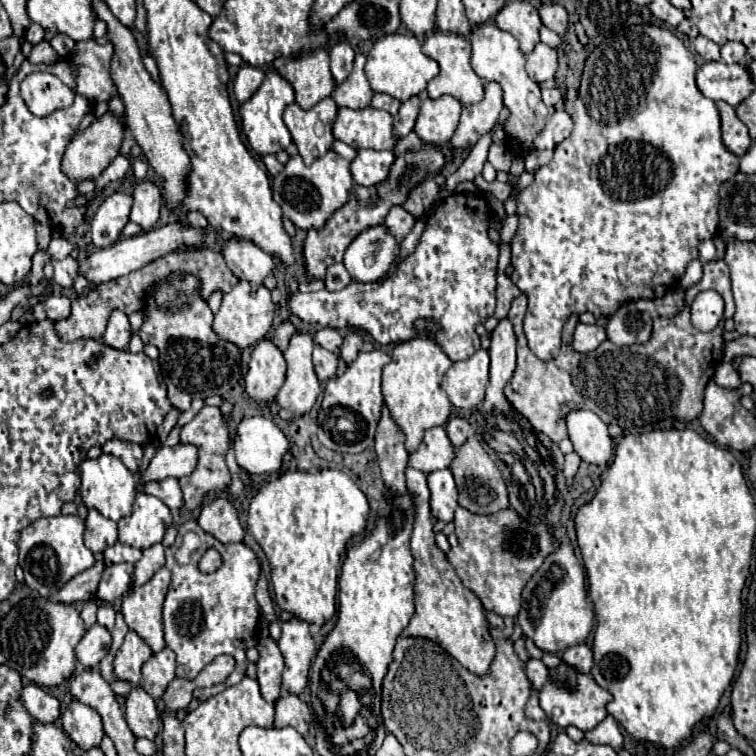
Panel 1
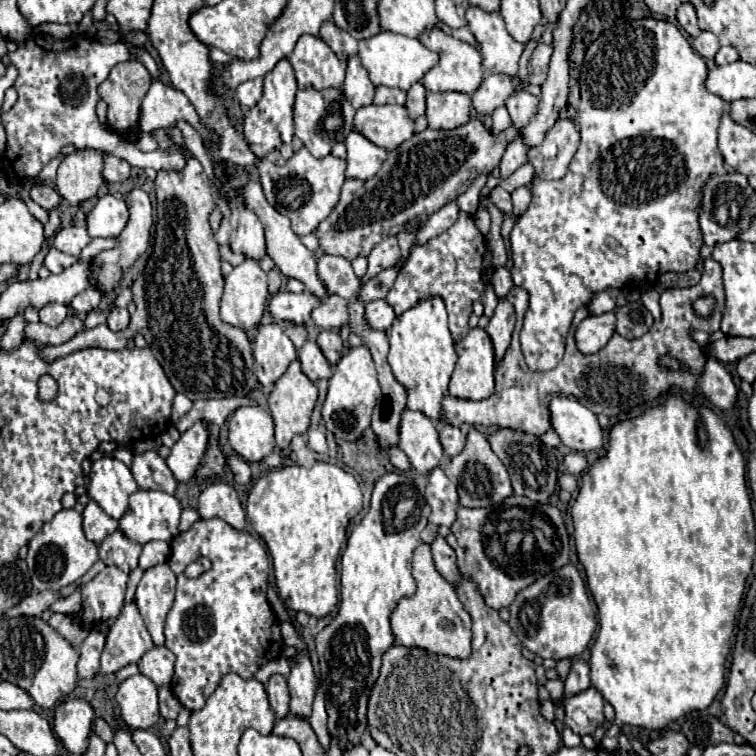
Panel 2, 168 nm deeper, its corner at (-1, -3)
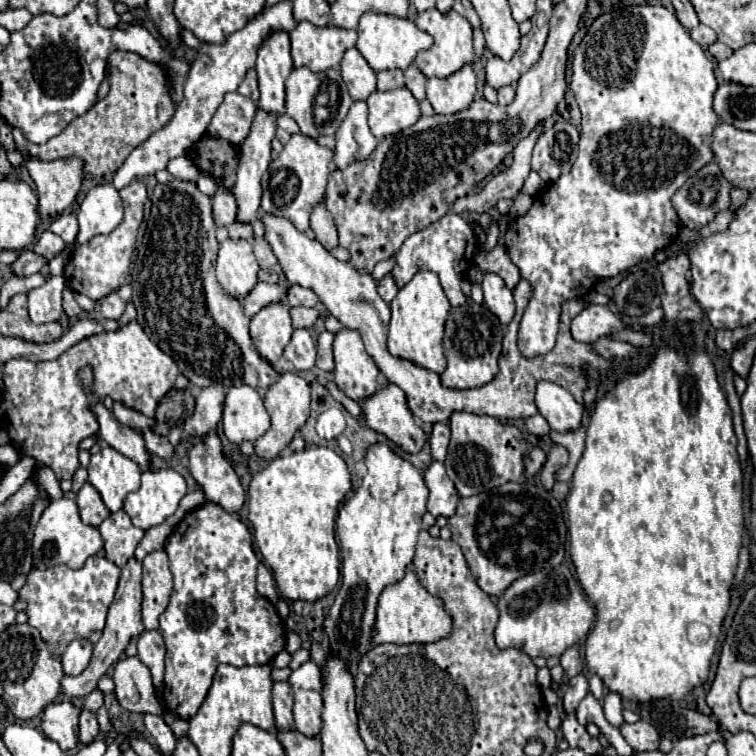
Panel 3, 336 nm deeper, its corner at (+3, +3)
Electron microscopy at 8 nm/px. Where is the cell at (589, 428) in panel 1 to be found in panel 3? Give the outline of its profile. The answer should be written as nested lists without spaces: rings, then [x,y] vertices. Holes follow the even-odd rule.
[[[540,381],[536,387],[536,407],[540,415],[548,421],[552,431],[558,433],[570,433],[578,431],[584,417],[584,405],[578,403],[572,393],[568,393],[564,387]]]

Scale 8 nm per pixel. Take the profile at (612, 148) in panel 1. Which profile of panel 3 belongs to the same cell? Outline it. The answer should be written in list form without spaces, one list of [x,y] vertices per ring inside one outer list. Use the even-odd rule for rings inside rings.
[[[662,5],[628,7],[628,9],[622,9],[622,11],[600,15],[592,23],[592,27],[588,29],[582,43],[576,49],[574,63],[572,63],[570,89],[574,91],[576,101],[578,101],[580,111],[582,111],[578,157],[576,157],[576,161],[574,161],[574,165],[572,165],[572,169],[568,173],[560,175],[554,183],[548,183],[546,189],[540,195],[534,197],[532,207],[528,209],[528,213],[524,217],[518,217],[516,221],[512,221],[506,235],[504,235],[506,249],[508,249],[508,255],[510,255],[512,263],[520,269],[520,277],[526,279],[532,285],[532,297],[530,297],[530,303],[528,303],[524,315],[522,315],[520,329],[518,329],[518,349],[526,359],[546,355],[546,353],[550,353],[554,349],[564,301],[574,299],[574,297],[586,297],[592,291],[596,281],[616,277],[616,275],[628,271],[630,267],[638,265],[640,261],[652,259],[656,251],[668,247],[670,243],[674,243],[678,239],[680,229],[684,225],[682,225],[682,221],[680,221],[680,217],[678,217],[678,213],[676,213],[676,209],[672,205],[672,195],[686,183],[686,179],[690,179],[696,171],[700,171],[706,163],[710,163],[714,159],[714,153],[712,153],[712,147],[710,147],[710,135],[712,135],[714,127],[718,125],[718,115],[712,109],[712,97],[714,97],[714,93],[718,89],[718,81],[714,77],[714,65],[704,55],[702,47],[696,41],[692,41],[690,33],[680,25],[676,15],[672,11],[668,11],[666,7],[662,7]]]

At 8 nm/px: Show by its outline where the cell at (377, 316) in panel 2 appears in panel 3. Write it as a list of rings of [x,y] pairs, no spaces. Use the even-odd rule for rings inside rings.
[[[386,275],[382,281],[378,281],[378,295],[380,295],[386,303],[390,303],[390,301],[396,297],[396,293],[398,293],[398,287],[396,287],[392,275]]]

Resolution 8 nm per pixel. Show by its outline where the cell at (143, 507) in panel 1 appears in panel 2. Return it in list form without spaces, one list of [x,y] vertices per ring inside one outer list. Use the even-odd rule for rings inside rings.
[[[140,489],[130,497],[130,507],[120,519],[120,529],[136,543],[144,545],[148,541],[160,539],[160,541],[172,541],[172,537],[178,535],[178,523],[180,523],[180,511],[182,505],[174,495],[168,495],[164,491],[148,491]]]

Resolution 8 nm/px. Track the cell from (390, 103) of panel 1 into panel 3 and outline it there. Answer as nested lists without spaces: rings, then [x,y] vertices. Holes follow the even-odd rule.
[[[400,69],[378,73],[378,91],[392,91],[404,85],[404,73]]]

